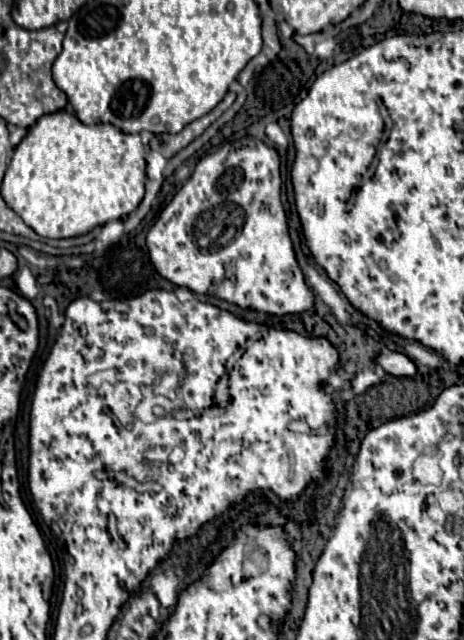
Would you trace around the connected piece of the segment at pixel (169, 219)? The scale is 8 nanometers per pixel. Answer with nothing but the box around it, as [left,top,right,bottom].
[146,138,314,314]

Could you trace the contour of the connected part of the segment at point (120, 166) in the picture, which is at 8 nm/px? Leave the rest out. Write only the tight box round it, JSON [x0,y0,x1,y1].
[2,110,146,238]

